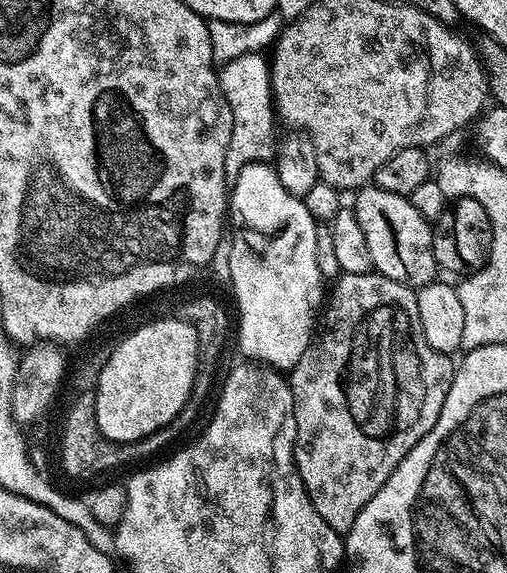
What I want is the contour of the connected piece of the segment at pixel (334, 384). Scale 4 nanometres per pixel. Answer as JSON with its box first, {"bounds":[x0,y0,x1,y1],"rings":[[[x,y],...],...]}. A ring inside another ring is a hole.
{"bounds":[288,273,456,537],"rings":[[[352,273],[351,275],[339,274],[333,284],[334,292],[329,292],[328,302],[324,307],[324,318],[320,323],[320,334],[311,342],[304,357],[300,357],[298,364],[292,368],[288,375],[290,392],[294,398],[294,416],[296,417],[296,437],[294,438],[294,464],[298,467],[300,477],[304,481],[304,489],[320,517],[328,521],[328,525],[336,534],[345,537],[356,525],[356,517],[360,517],[360,509],[380,493],[382,486],[392,477],[392,473],[404,461],[408,454],[422,437],[430,432],[432,425],[440,417],[440,409],[444,409],[444,401],[448,397],[448,389],[454,380],[456,363],[453,358],[428,345],[424,341],[424,329],[420,325],[420,305],[415,288],[406,287],[403,283],[392,281],[388,277],[377,273],[365,275]]]}

